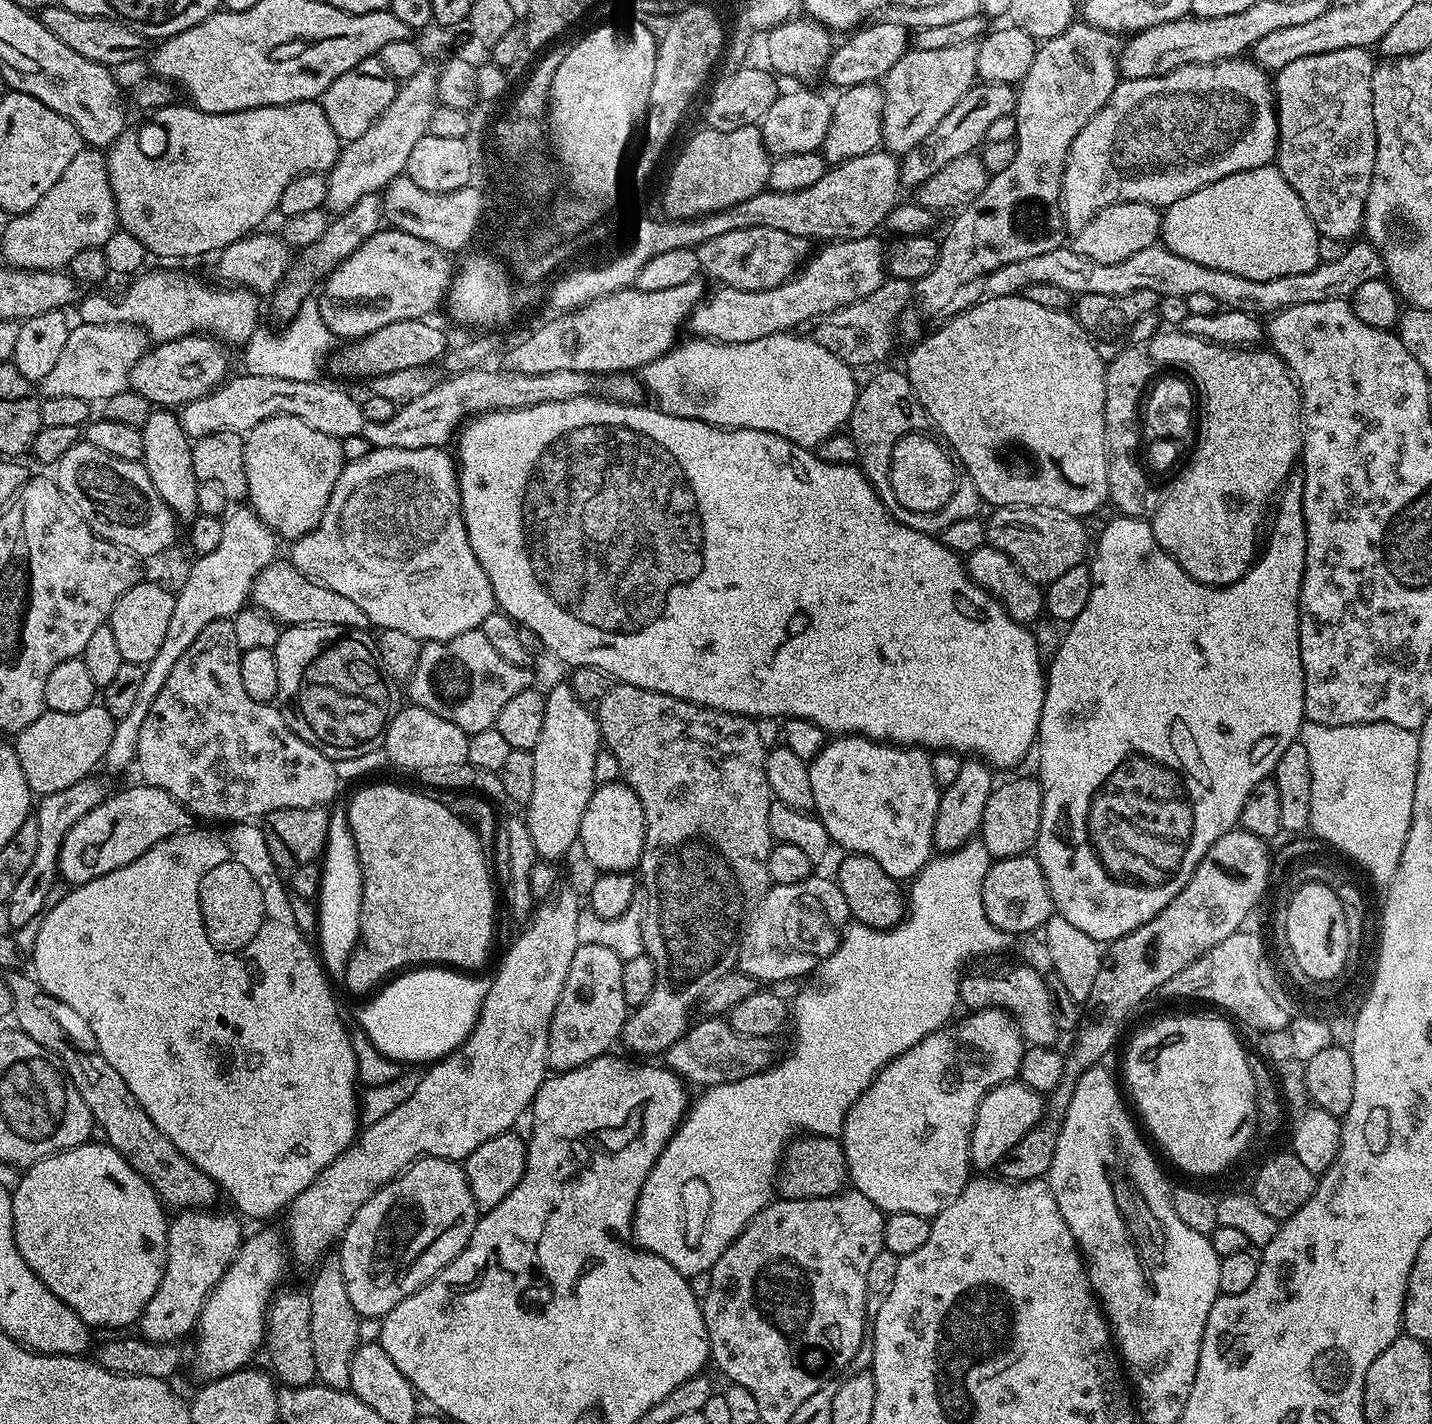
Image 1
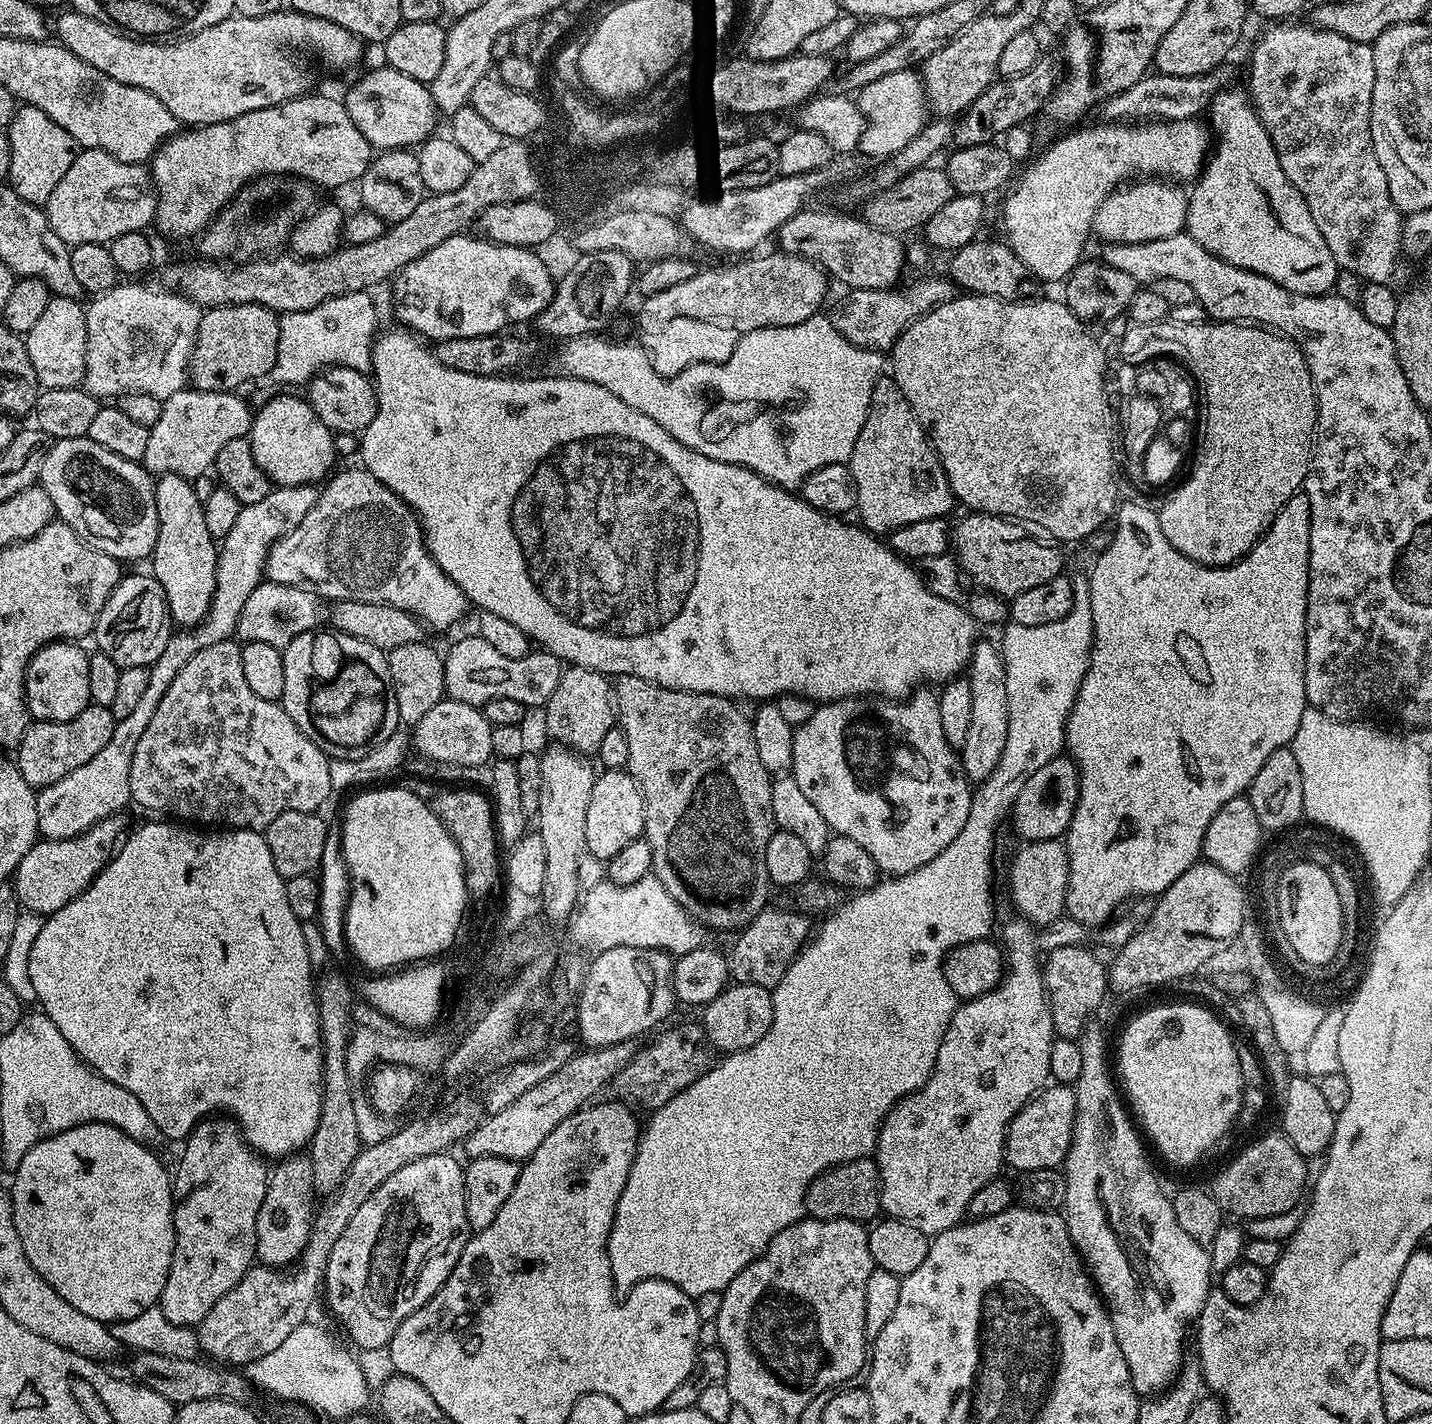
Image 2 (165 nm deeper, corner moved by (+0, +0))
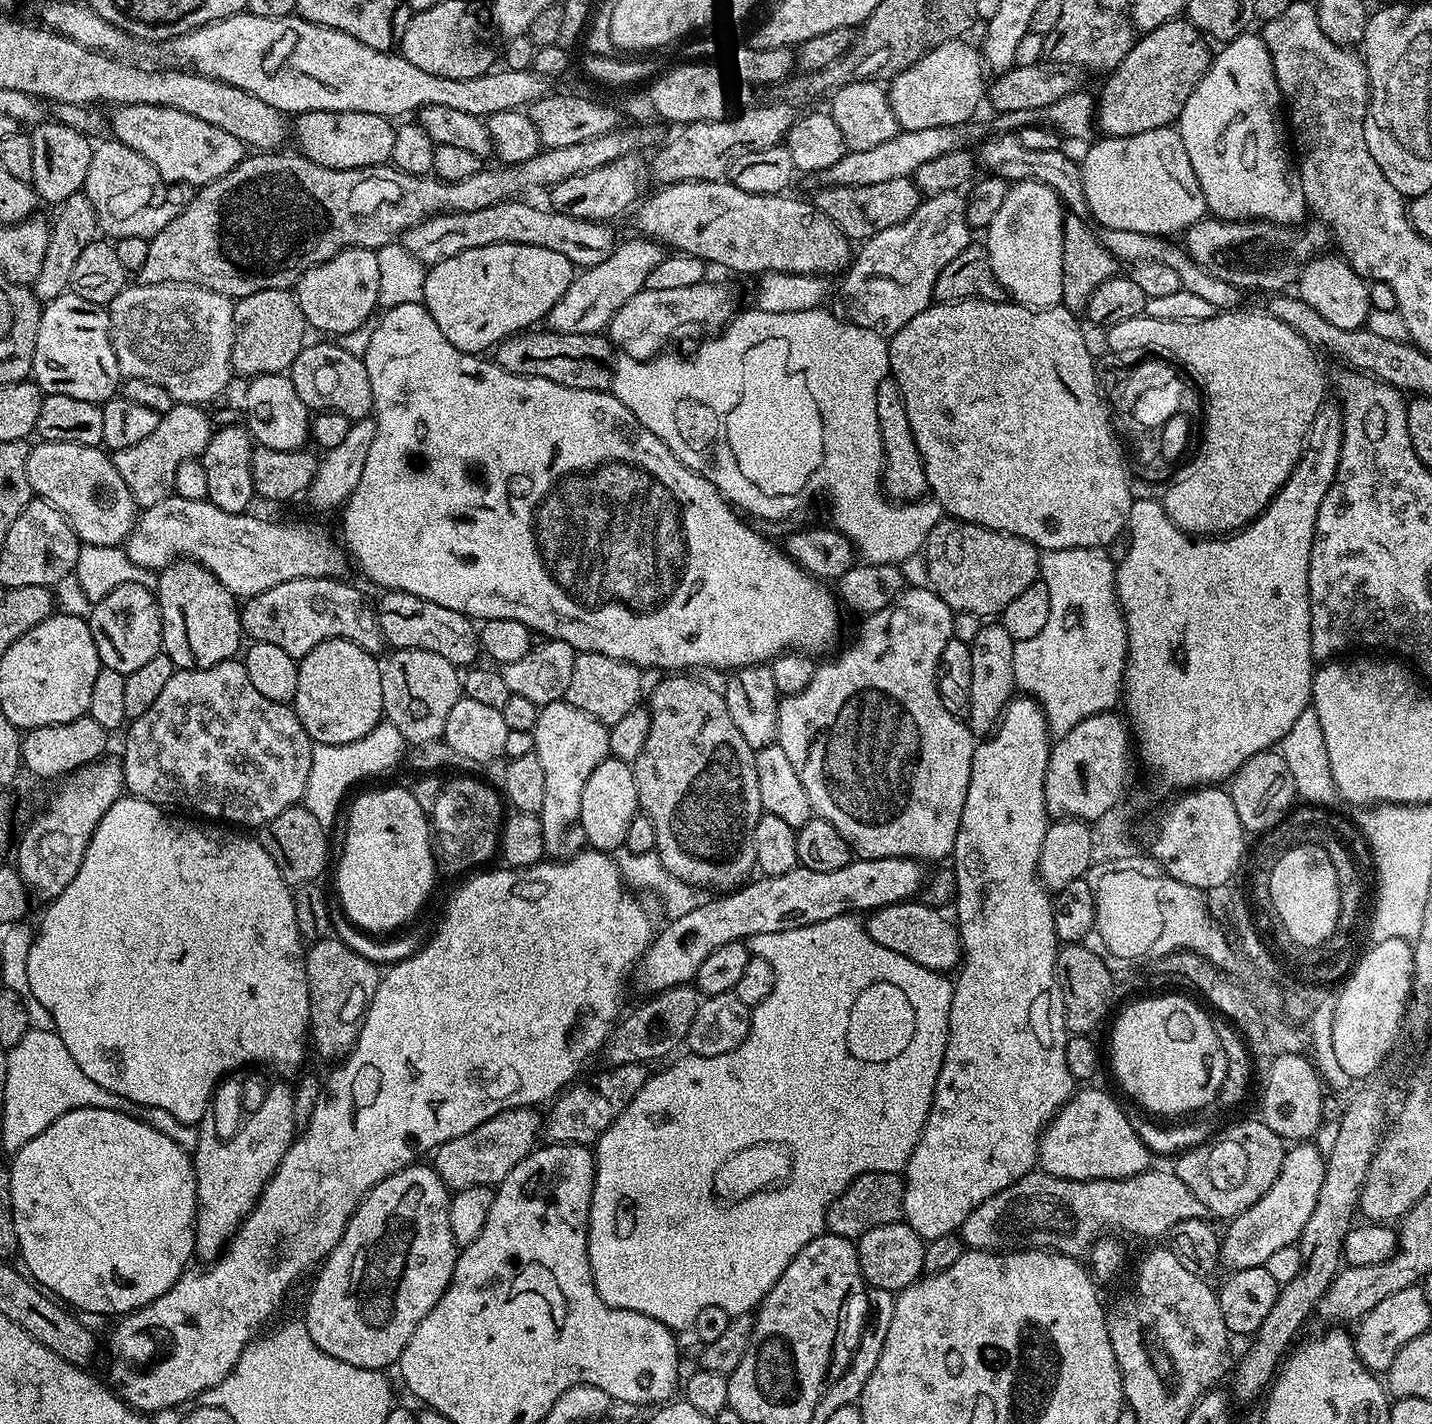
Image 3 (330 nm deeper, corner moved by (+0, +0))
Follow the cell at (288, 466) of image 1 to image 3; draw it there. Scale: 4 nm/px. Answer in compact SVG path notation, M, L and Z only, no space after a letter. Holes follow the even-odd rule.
M291 375L253 376L244 392L244 420L249 436L261 448L301 451L310 440L310 409L298 398ZM305 443L305 444L304 444Z

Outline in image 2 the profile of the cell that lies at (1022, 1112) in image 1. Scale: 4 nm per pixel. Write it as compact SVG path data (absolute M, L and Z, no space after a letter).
M1053 1083L1036 1093L1028 1103L1018 1110L1018 1114L1008 1123L1008 1133L1004 1139L1004 1162L1010 1169L1017 1168L1021 1174L1046 1170L1059 1169L1064 1163L1066 1154L1072 1145L1072 1131L1076 1121L1076 1094L1069 1085Z

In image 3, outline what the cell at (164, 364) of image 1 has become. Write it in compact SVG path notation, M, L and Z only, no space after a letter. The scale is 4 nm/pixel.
M287 288L258 290L258 294L241 296L232 305L234 310L234 346L232 370L237 377L251 378L291 369L294 358L306 343L306 321L295 295Z

